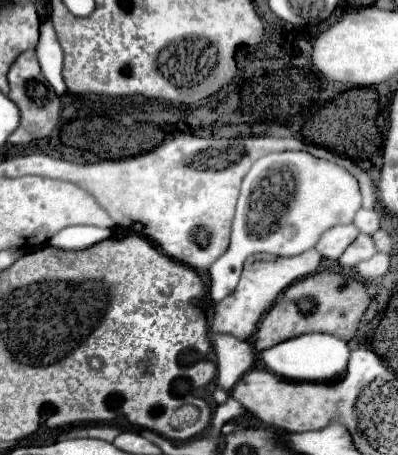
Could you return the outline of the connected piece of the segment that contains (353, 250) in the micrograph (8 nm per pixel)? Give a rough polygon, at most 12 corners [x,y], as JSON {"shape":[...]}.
{"shape":[[369,234],[343,252],[339,264],[355,268],[375,254],[375,242]]}

